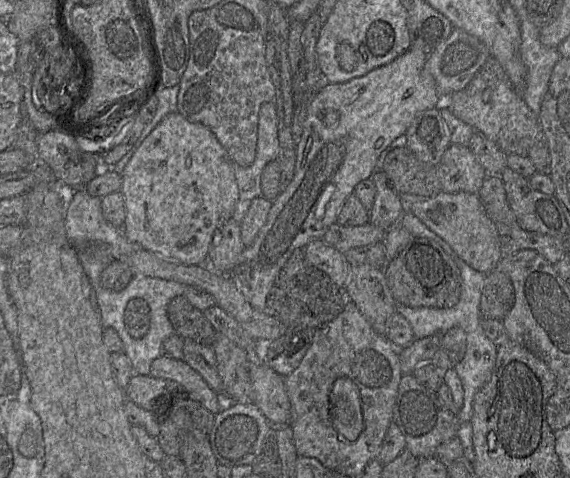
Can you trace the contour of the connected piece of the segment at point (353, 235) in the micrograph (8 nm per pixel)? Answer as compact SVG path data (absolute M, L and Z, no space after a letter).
M335 222L322 240L345 254L352 248L383 242L386 231L370 222L359 226L341 226Z

